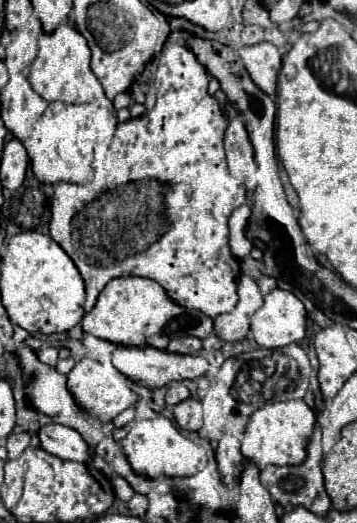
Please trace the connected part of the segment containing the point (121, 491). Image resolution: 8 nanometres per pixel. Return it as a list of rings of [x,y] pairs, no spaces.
[[[114,476],[112,478],[112,484],[114,484],[114,492],[116,492],[116,496],[120,498],[120,500],[124,500],[124,502],[128,502],[136,492],[134,492],[134,488],[122,478],[122,476]]]

